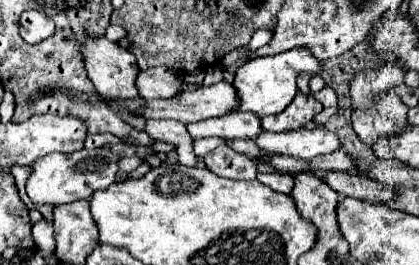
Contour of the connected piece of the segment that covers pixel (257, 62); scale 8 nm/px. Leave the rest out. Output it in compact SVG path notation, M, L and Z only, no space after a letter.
M289 50L289 52L275 54L275 56L253 58L253 60L245 62L243 66L239 66L239 70L235 74L233 86L237 88L237 94L239 94L237 110L255 112L259 118L269 116L269 114L279 114L293 102L293 98L299 90L297 76L301 72L305 72L313 78L313 76L317 76L319 70L323 70L323 62L317 62L317 58L313 58L309 54L309 50Z

